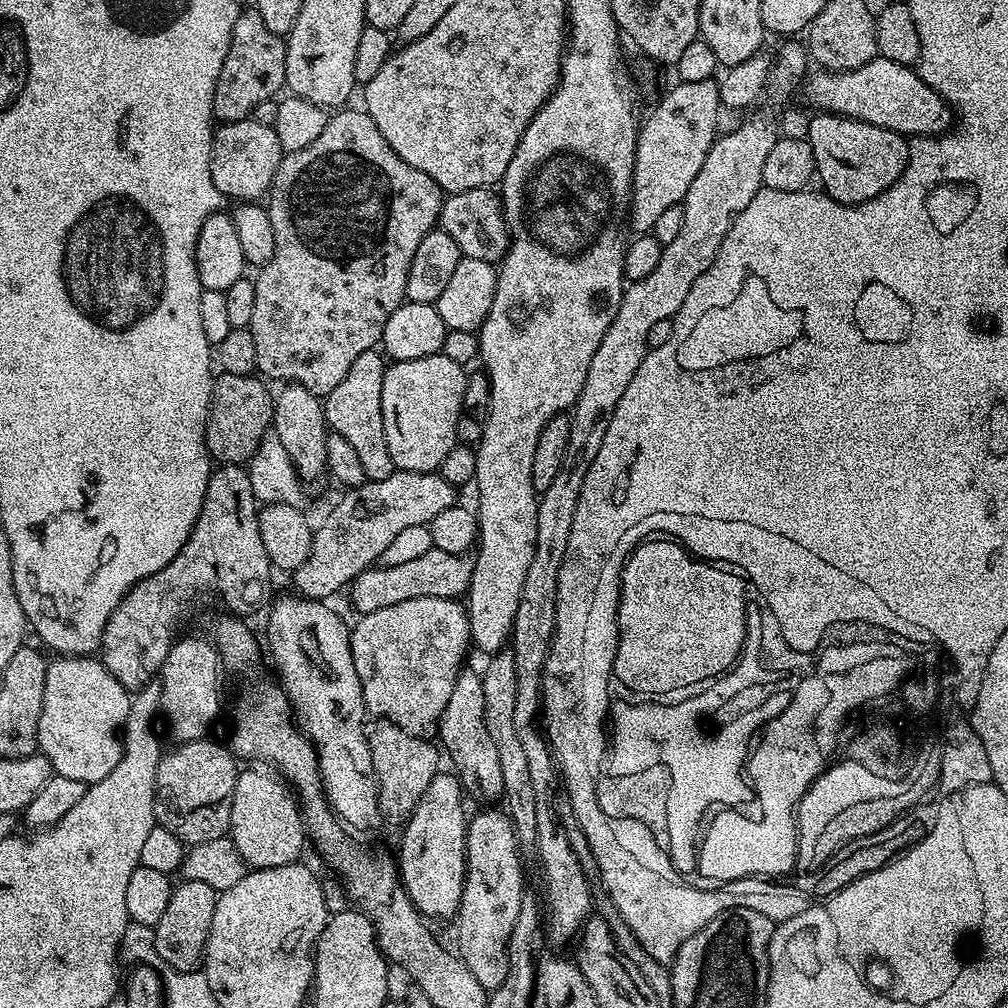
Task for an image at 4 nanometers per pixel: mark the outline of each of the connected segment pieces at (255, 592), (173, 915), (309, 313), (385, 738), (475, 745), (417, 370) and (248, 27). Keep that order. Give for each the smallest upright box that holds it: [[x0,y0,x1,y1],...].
[[99,464,272,690],[153,880,217,971],[248,110,446,398],[369,721,440,826],[438,670,503,802],[382,355,466,472],[212,10,287,124]]

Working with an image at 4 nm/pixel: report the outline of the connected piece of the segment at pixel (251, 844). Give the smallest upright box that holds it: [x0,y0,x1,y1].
[228,766,306,869]

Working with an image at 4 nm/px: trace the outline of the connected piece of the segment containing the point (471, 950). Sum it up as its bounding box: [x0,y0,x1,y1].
[454,806,525,990]

